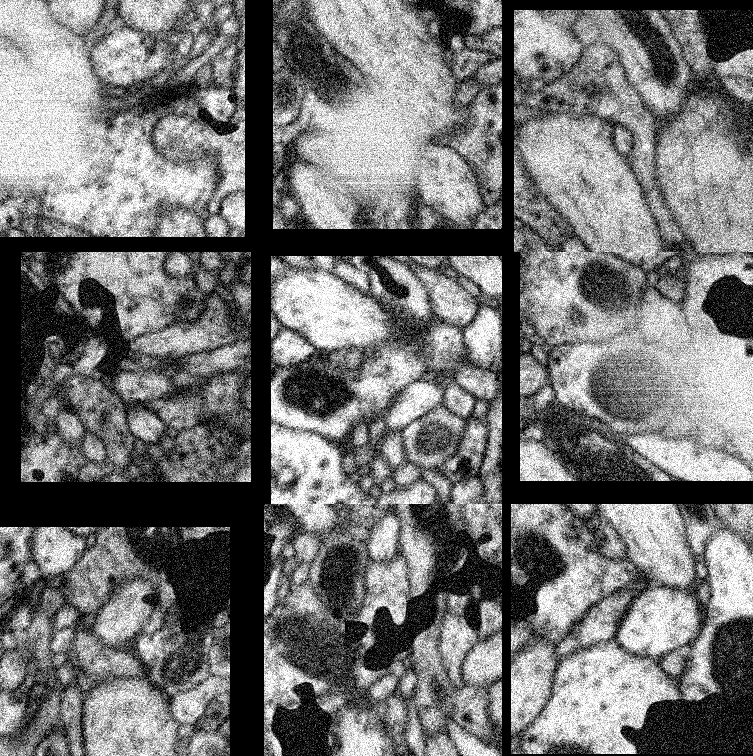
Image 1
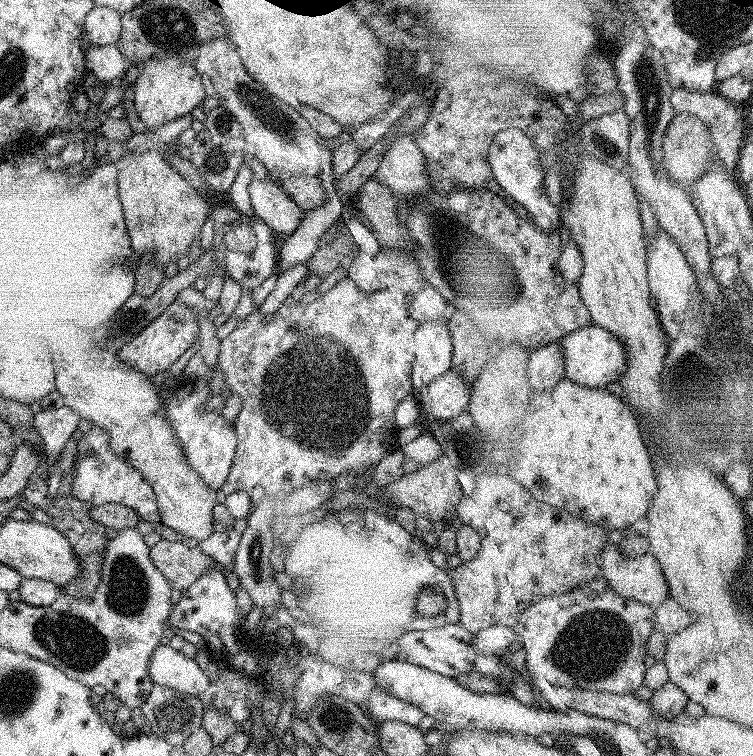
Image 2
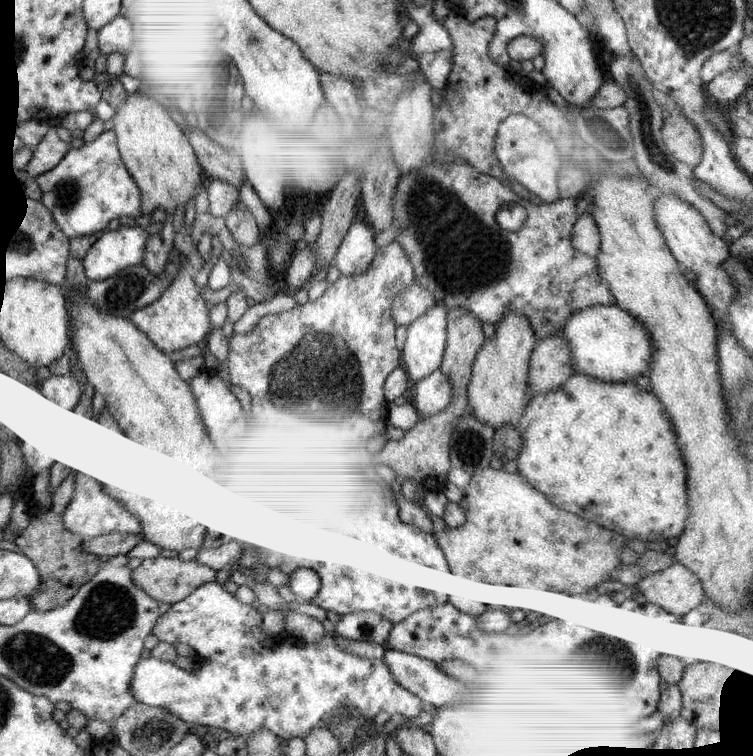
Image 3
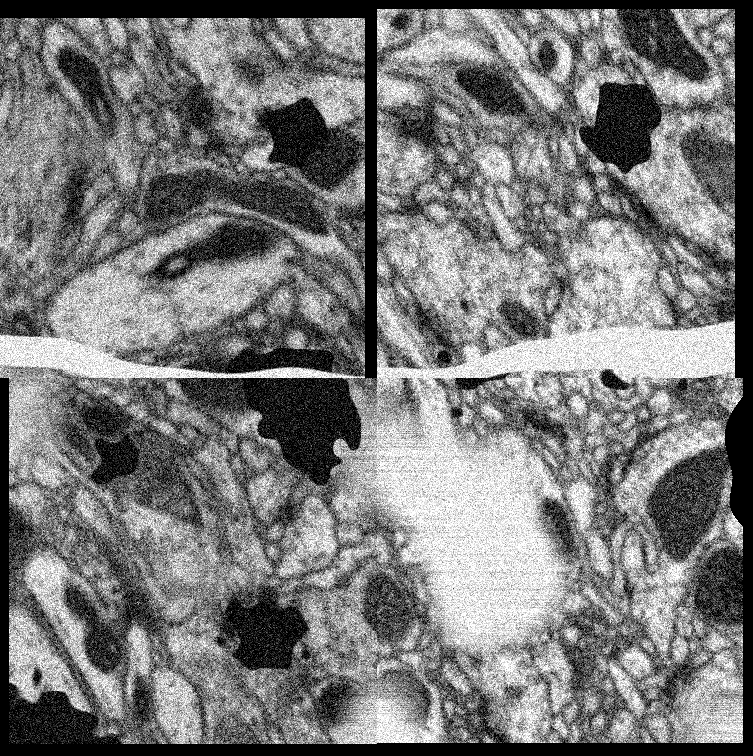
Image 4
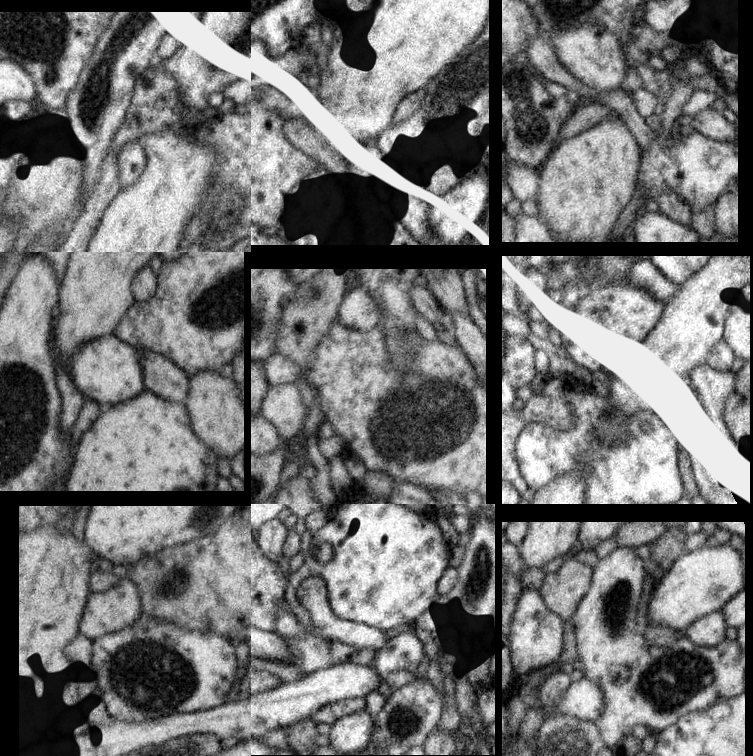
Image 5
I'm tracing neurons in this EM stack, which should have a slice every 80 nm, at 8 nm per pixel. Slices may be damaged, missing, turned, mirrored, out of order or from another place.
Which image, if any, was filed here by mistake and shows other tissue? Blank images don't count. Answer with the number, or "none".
4

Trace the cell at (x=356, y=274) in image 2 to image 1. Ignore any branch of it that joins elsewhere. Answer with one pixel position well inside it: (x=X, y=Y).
(x=383, y=544)

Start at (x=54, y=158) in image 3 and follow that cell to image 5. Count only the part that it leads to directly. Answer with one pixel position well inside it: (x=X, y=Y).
(x=711, y=124)

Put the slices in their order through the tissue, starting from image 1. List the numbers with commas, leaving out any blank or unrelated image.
1, 5, 2, 3

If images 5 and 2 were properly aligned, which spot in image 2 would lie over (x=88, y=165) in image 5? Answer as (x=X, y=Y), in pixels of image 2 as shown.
(x=649, y=138)

